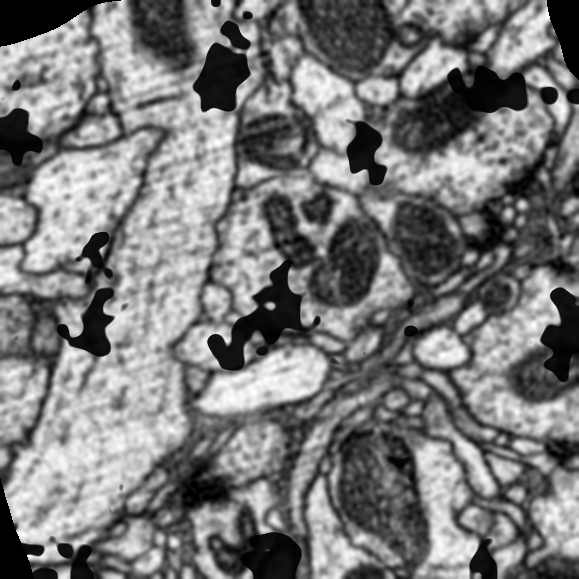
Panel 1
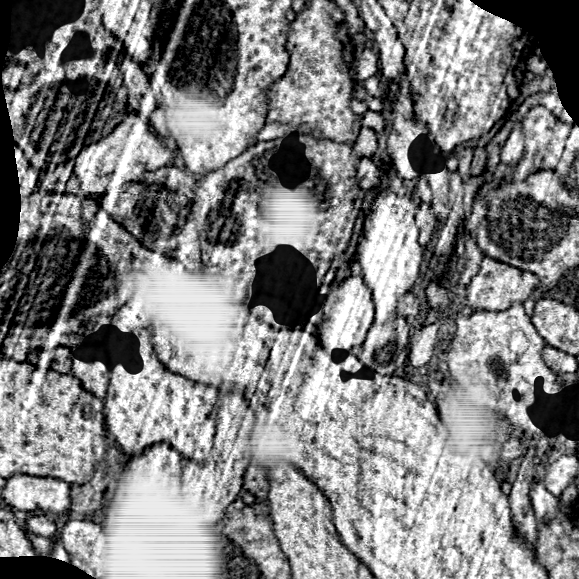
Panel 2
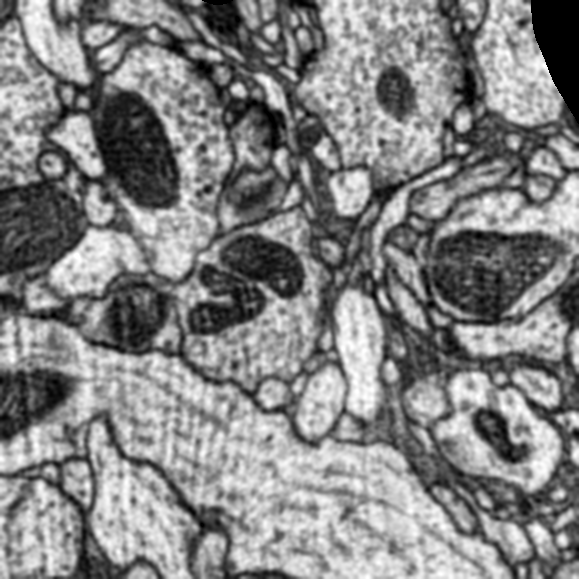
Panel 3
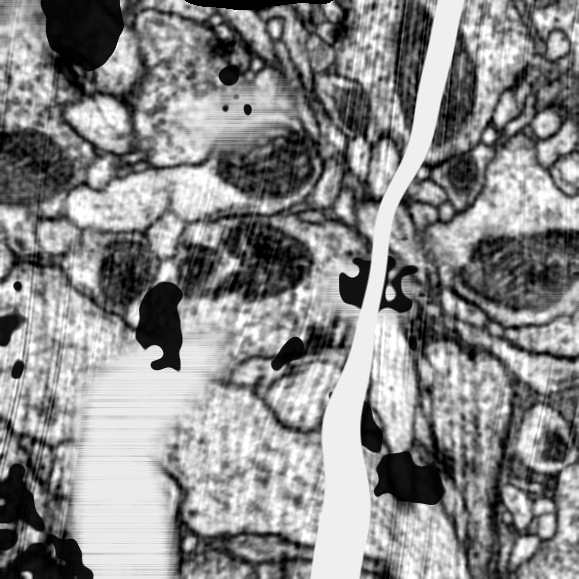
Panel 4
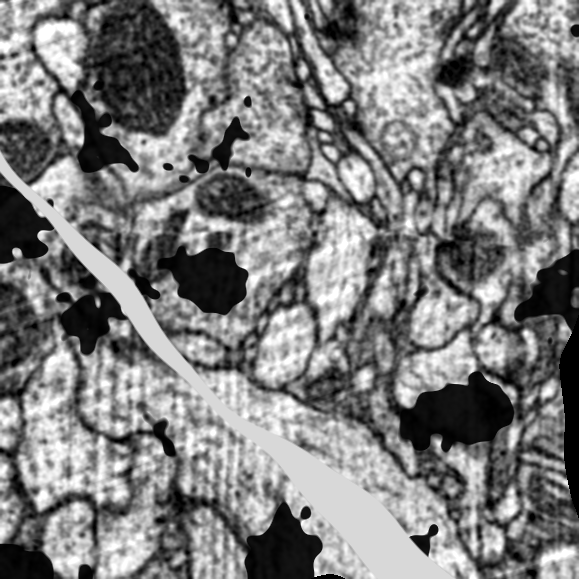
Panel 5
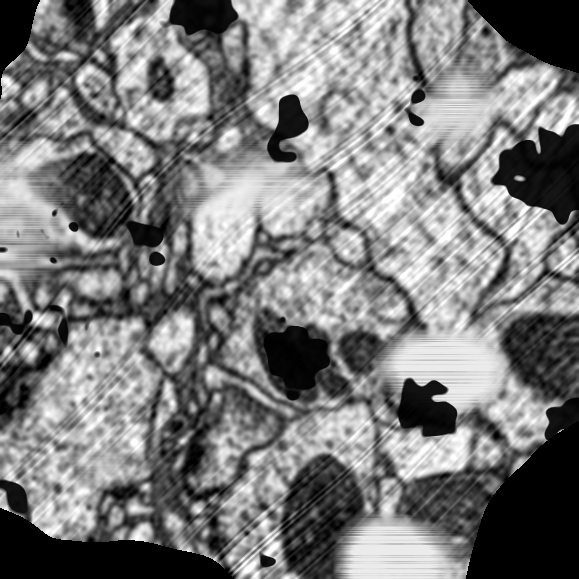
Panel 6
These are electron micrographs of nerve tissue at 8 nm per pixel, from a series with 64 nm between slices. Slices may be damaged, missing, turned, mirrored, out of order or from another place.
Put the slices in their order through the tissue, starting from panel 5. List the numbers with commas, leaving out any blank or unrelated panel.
5, 2, 6, 3, 1, 4

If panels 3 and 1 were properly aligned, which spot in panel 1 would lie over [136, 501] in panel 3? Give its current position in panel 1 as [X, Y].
[100, 193]

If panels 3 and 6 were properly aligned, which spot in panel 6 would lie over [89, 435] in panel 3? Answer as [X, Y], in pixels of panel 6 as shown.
[530, 284]

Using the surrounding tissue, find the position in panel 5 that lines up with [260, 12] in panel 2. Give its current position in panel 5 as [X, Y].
[204, 44]

